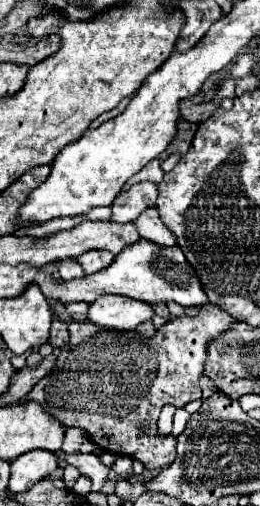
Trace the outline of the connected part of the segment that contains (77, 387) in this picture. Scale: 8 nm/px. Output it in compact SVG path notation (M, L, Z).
M203 304L197 316L173 316L167 324L163 324L161 328L157 328L157 332L153 334L153 338L155 338L155 346L153 346L153 342L151 342L151 346L149 346L147 350L143 348L143 350L141 350L143 354L139 354L139 332L135 332L135 330L131 330L131 332L121 332L121 330L113 330L113 328L97 328L97 324L89 324L89 322L87 322L87 324L71 322L71 324L69 324L69 340L67 340L67 344L61 348L61 354L55 358L55 366L53 366L51 374L45 376L45 378L41 378L41 380L33 386L33 390L27 394L25 402L33 402L33 400L39 402L39 404L45 408L45 412L51 414L51 416L53 416L57 422L61 422L65 428L75 426L75 428L85 430L85 432L89 434L91 442L95 442L95 444L99 446L99 450L103 450L103 452L111 452L111 454L119 454L119 456L135 458L135 460L139 460L147 470L165 468L165 466L169 466L169 464L175 460L177 441L176 437L172 434L167 436L159 434L159 430L157 430L157 418L159 418L159 412L161 412L161 408L163 408L165 404L171 404L171 406L175 406L175 408L183 408L185 404L189 404L189 402L201 398L199 378L203 376L205 344L209 344L209 340L213 340L213 336L219 336L221 332L225 332L225 330L227 330L229 326L233 326L233 324L237 324L237 320L231 318L227 312L223 312L221 308L215 308L213 304Z

